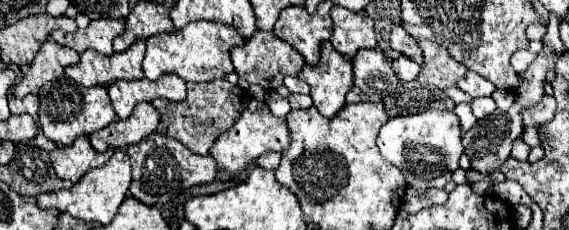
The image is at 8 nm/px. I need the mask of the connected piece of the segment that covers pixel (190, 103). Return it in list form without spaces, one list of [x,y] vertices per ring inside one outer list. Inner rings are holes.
[[[213,80],[207,84],[187,84],[187,98],[183,102],[171,102],[171,100],[153,100],[151,104],[161,114],[161,122],[157,126],[159,134],[165,134],[169,138],[179,140],[195,154],[209,154],[213,142],[235,124],[239,114],[243,112],[245,104],[249,102],[247,92],[235,90],[227,80]]]

